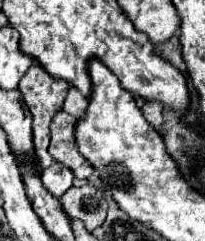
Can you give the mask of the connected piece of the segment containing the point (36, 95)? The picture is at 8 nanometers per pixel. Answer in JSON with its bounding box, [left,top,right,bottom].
[20,63,68,169]

